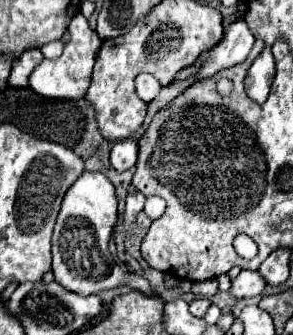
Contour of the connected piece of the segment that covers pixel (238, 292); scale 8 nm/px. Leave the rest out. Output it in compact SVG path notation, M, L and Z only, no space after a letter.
M241 270L241 274L231 280L231 290L229 294L235 298L235 300L247 300L247 298L257 298L261 296L265 288L265 280L257 274L257 272L251 272L251 270Z

